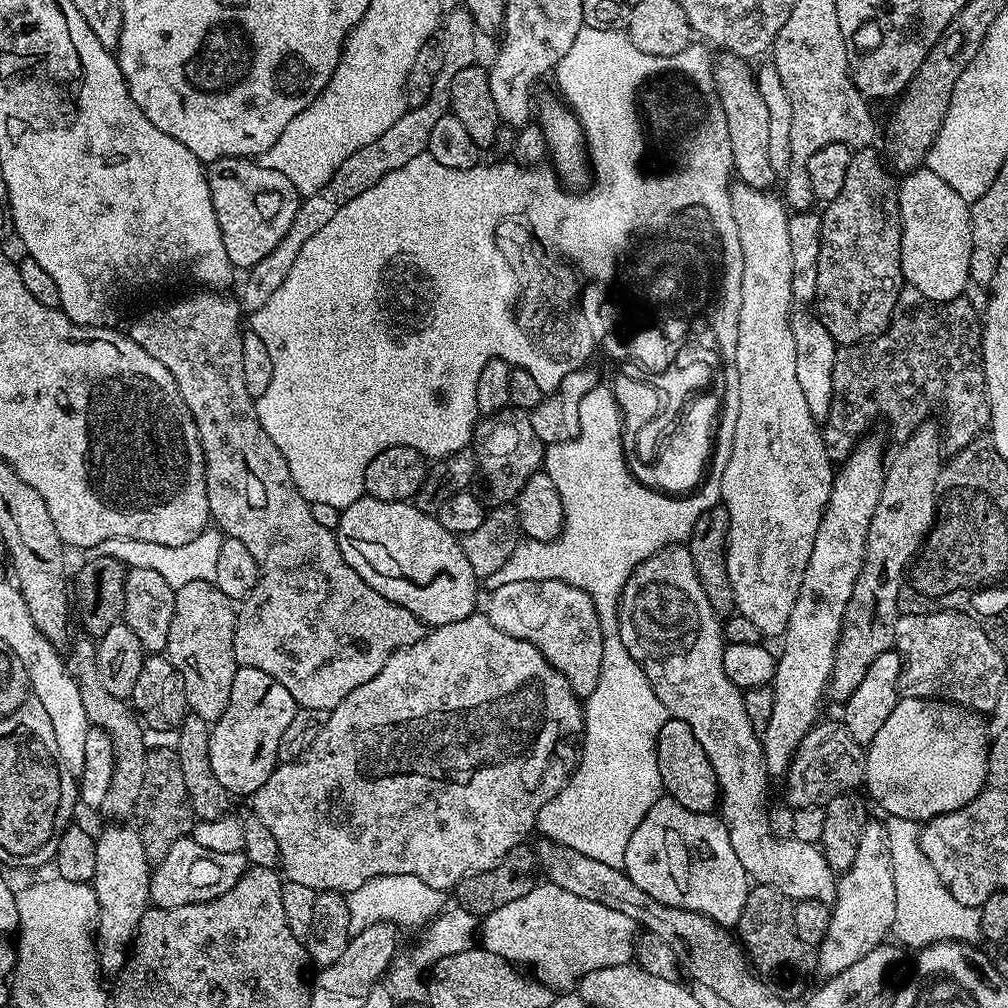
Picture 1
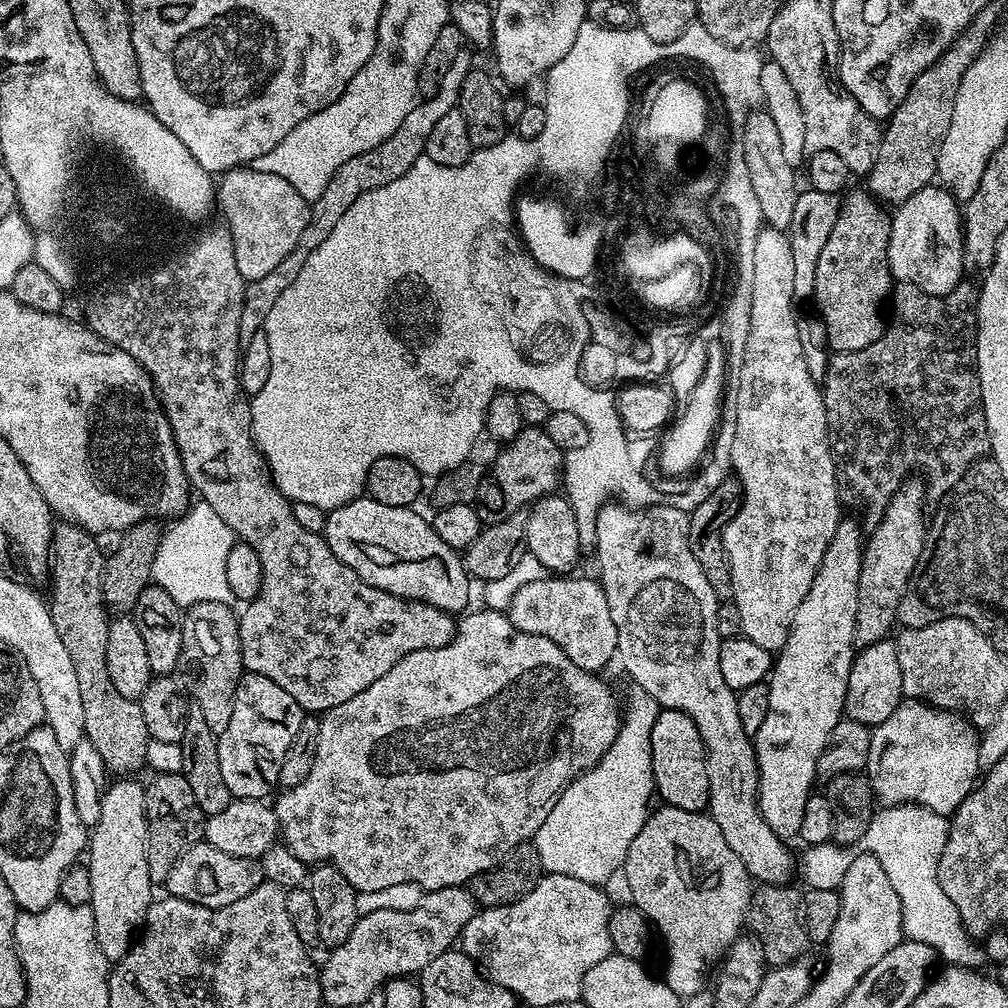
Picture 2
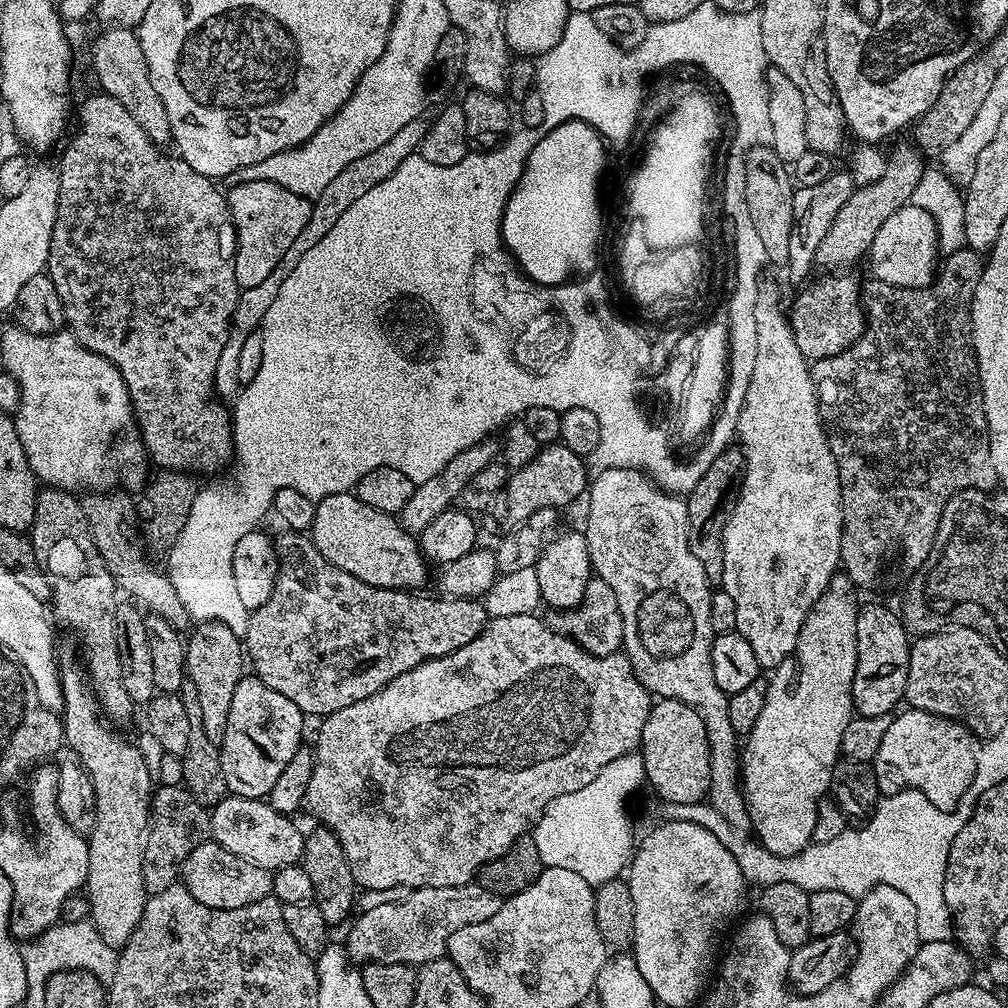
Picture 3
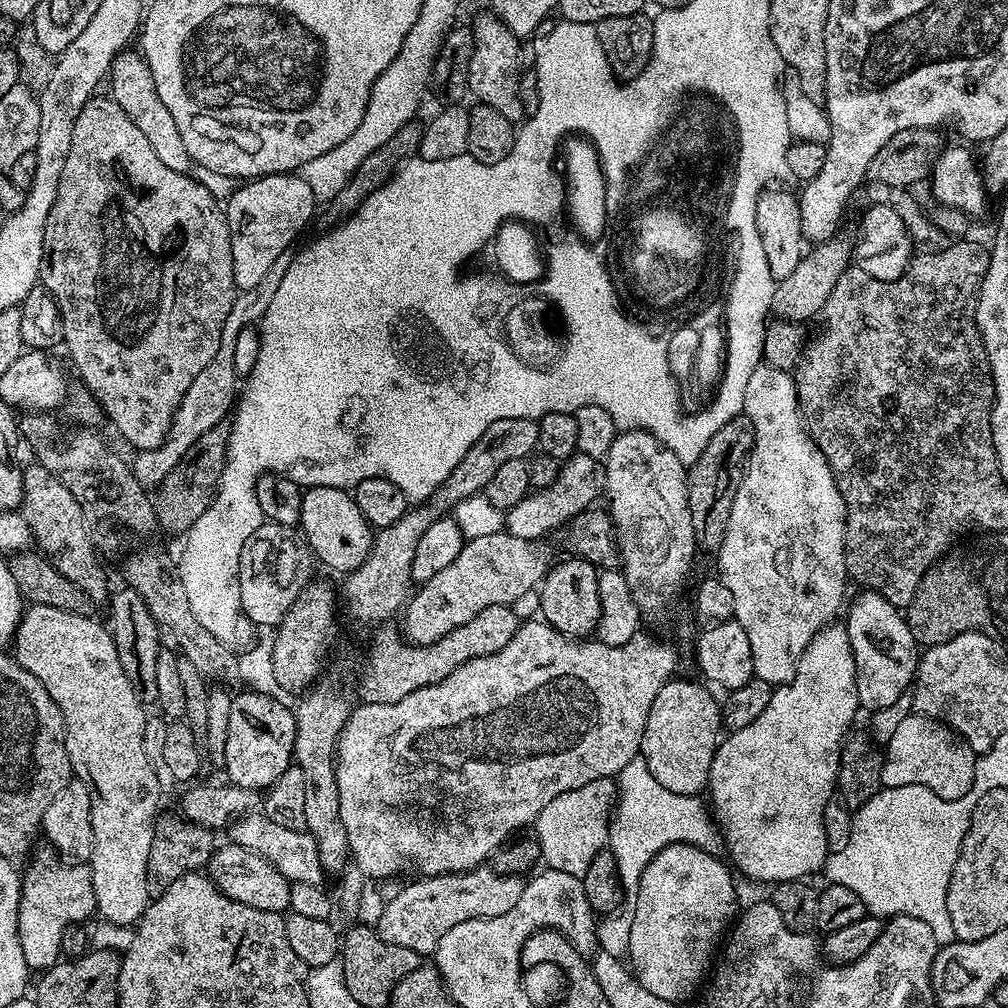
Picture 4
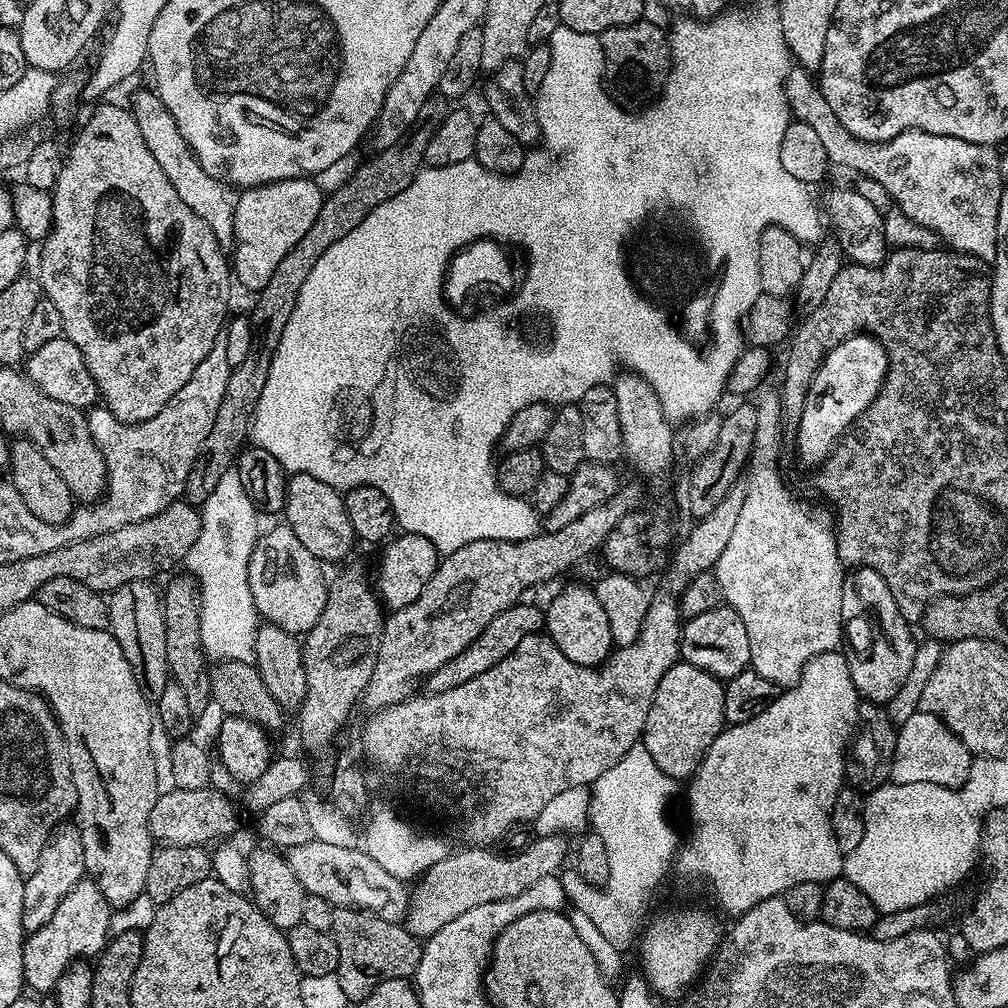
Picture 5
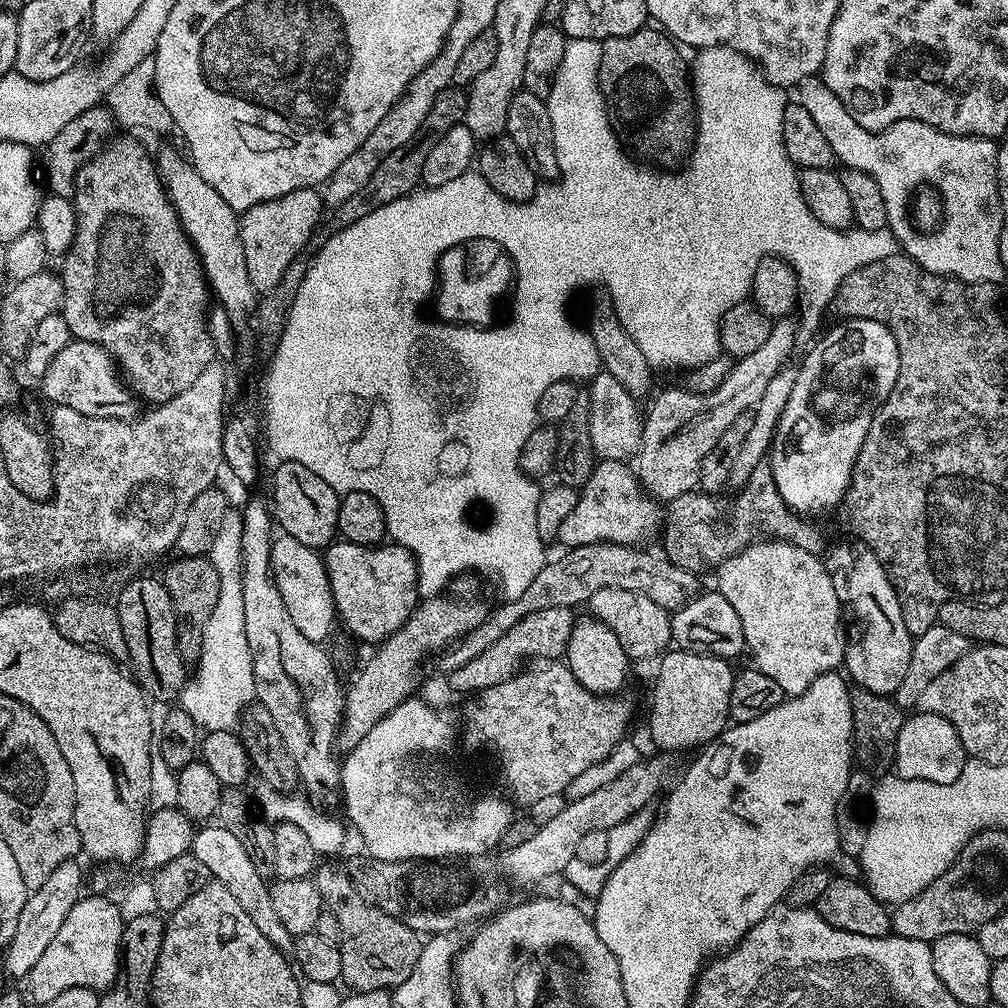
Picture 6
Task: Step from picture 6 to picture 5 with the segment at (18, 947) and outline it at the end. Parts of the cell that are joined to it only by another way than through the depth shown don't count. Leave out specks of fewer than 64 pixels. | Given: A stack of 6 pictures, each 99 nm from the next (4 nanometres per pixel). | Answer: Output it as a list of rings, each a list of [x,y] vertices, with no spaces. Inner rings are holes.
[[[65,822],[52,833],[48,845],[42,850],[42,858],[38,862],[38,870],[30,874],[24,881],[22,894],[22,926],[25,933],[36,932],[58,910],[58,902],[74,890],[79,880],[85,879],[84,851],[80,841],[80,832],[75,823]]]

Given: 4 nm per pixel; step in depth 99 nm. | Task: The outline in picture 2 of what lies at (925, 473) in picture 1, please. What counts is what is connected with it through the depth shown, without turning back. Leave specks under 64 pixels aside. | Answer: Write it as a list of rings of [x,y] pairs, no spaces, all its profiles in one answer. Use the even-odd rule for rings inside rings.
[[[923,479],[905,480],[892,495],[884,508],[882,518],[867,537],[862,570],[858,578],[857,645],[863,646],[883,640],[897,627],[898,606],[904,597],[908,580],[918,571],[918,565],[926,552],[924,496],[926,497],[926,485]]]

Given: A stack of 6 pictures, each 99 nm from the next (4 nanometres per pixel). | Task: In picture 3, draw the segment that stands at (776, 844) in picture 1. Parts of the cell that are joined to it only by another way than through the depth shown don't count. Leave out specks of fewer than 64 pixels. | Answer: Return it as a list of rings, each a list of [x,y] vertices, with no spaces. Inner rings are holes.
[[[601,467],[599,471],[600,473],[597,476],[595,473],[591,477],[588,485],[586,493],[586,501],[588,500],[588,528],[585,527],[583,533],[584,537],[588,539],[593,573],[602,582],[606,582],[606,586],[610,586],[610,590],[614,590],[614,598],[618,598],[618,610],[622,610],[622,618],[624,619],[622,651],[634,666],[636,677],[648,687],[648,691],[652,693],[653,697],[682,702],[694,709],[702,718],[702,722],[708,731],[708,745],[710,746],[710,786],[708,787],[707,799],[714,806],[714,810],[718,810],[718,814],[722,814],[722,818],[726,818],[726,822],[730,822],[730,826],[734,826],[734,830],[738,830],[741,834],[747,833],[751,829],[752,823],[748,817],[748,807],[744,801],[744,790],[740,783],[742,744],[736,735],[734,726],[730,726],[730,714],[728,713],[729,693],[723,692],[718,686],[718,682],[714,682],[714,666],[712,665],[714,633],[710,626],[710,598],[712,597],[713,589],[708,583],[708,575],[702,570],[702,562],[698,562],[698,558],[694,558],[694,554],[690,554],[687,503],[679,495],[661,490],[651,476],[641,472],[638,468]]]

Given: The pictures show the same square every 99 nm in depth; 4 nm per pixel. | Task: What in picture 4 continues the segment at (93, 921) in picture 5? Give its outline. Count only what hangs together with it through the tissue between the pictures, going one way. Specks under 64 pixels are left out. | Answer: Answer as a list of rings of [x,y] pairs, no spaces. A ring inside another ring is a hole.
[[[40,856],[25,871],[20,885],[20,905],[18,906],[18,942],[22,946],[22,958],[26,958],[29,969],[47,970],[61,959],[60,943],[71,924],[80,924],[91,916],[97,915],[94,898],[94,882],[92,869],[84,862],[60,862],[64,864],[48,864],[44,856]]]

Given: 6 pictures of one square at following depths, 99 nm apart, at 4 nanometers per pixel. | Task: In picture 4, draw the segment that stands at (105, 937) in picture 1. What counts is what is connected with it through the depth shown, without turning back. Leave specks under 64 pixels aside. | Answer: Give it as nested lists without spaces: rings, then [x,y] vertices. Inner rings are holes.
[[[33,604],[25,607],[24,615],[21,616],[20,624],[14,633],[14,645],[16,644],[14,657],[17,663],[22,665],[30,674],[34,674],[34,678],[38,678],[42,682],[42,686],[46,686],[50,698],[54,698],[54,702],[62,710],[64,733],[66,734],[66,754],[70,758],[70,766],[75,779],[81,780],[90,790],[92,829],[94,830],[94,846],[92,847],[90,867],[92,869],[92,881],[94,882],[96,911],[107,923],[132,926],[143,916],[150,903],[148,895],[148,859],[150,858],[152,830],[158,819],[156,807],[162,801],[162,795],[159,790],[157,775],[149,759],[146,758],[145,747],[143,746],[143,730],[146,721],[146,713],[144,714],[145,705],[138,698],[134,686],[130,686],[130,678],[126,678],[126,670],[122,670],[122,662],[118,658],[118,646],[114,646],[114,638],[111,631],[105,625],[103,628],[94,617],[95,615],[92,614],[83,616],[82,614],[74,614],[70,610],[57,610],[55,606]]]

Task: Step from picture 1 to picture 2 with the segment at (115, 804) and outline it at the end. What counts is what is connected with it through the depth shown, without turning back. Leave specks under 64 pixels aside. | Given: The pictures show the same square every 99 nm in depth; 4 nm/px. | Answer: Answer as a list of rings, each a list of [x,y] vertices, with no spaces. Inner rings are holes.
[[[60,522],[53,527],[50,607],[54,630],[58,630],[66,651],[70,653],[70,662],[74,662],[74,674],[78,677],[78,690],[82,697],[85,737],[94,742],[94,750],[102,754],[104,767],[113,777],[128,778],[145,767],[150,737],[139,703],[122,698],[114,682],[110,682],[110,670],[106,670],[106,638],[110,623],[102,590],[106,556],[100,553],[96,540],[93,533],[77,524]]]

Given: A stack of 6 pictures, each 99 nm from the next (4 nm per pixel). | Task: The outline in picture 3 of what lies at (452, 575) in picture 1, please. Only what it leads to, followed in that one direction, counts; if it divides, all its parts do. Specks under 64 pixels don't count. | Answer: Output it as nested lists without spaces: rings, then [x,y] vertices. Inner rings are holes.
[[[352,492],[330,494],[318,501],[314,514],[314,526],[310,533],[314,547],[338,570],[346,570],[346,574],[354,574],[362,582],[379,588],[399,588],[401,590],[420,590],[428,580],[429,561],[425,560],[417,537],[409,532],[393,513],[374,510],[374,506],[366,506]]]

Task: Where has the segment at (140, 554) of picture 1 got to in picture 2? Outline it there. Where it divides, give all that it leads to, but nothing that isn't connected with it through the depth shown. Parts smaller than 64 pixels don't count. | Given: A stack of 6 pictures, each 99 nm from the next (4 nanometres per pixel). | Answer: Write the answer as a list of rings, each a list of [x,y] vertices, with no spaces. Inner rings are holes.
[[[196,502],[189,507],[183,516],[175,521],[172,529],[165,531],[160,538],[160,545],[154,554],[152,563],[151,583],[157,584],[174,602],[181,606],[197,604],[198,602],[222,602],[226,605],[233,603],[234,597],[230,590],[230,582],[226,582],[226,554],[238,543],[238,537],[210,510],[210,506],[203,502]]]

